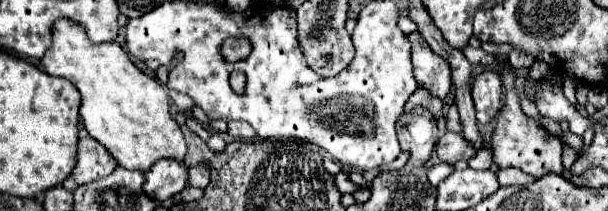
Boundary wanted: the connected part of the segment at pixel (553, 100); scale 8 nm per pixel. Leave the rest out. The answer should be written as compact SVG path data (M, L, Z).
M546 79L540 81L540 89L538 89L538 101L536 107L540 111L540 115L550 117L554 121L562 121L566 119L570 123L570 131L576 135L582 135L586 131L588 125L588 117L582 117L578 113L578 109L574 109L568 99L564 97L564 93L560 89L556 89L552 83L548 83Z

